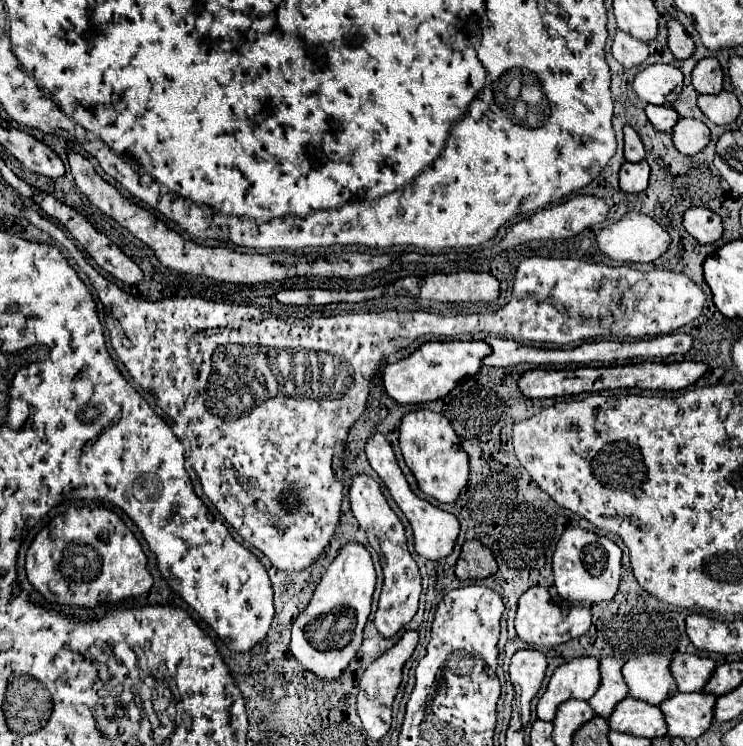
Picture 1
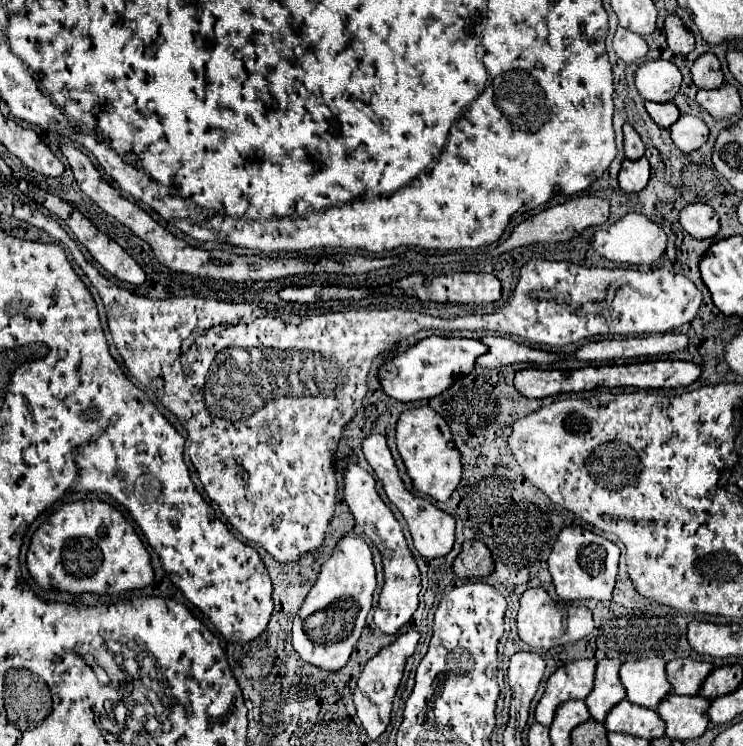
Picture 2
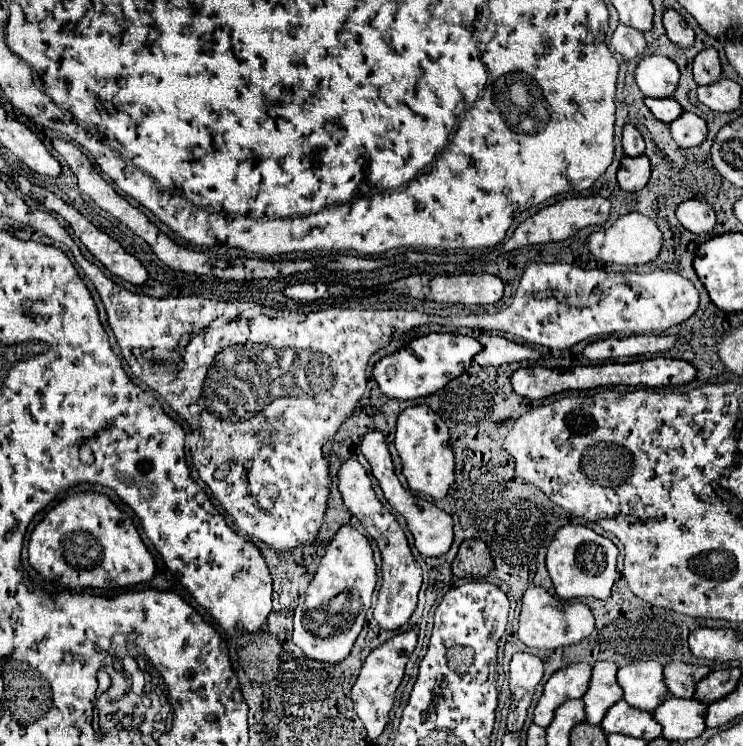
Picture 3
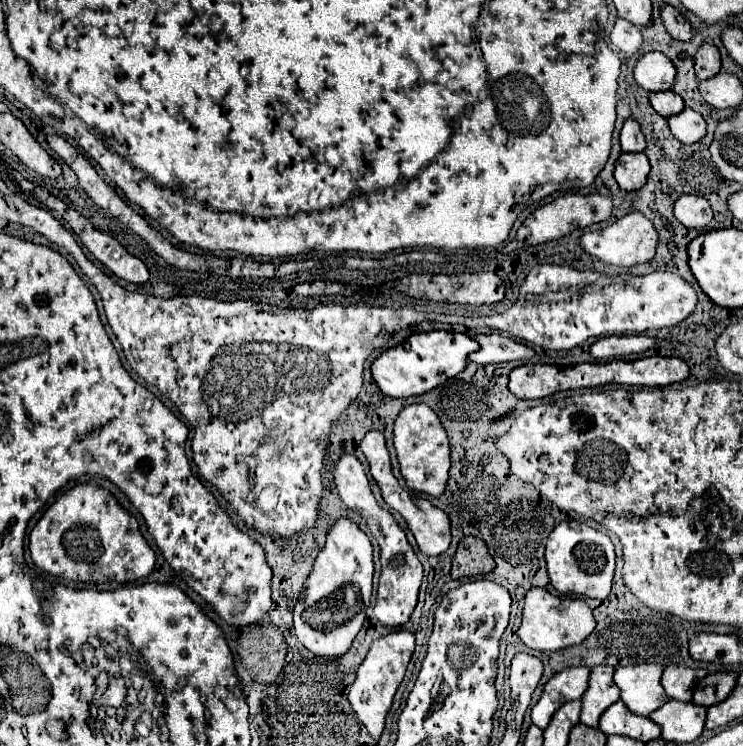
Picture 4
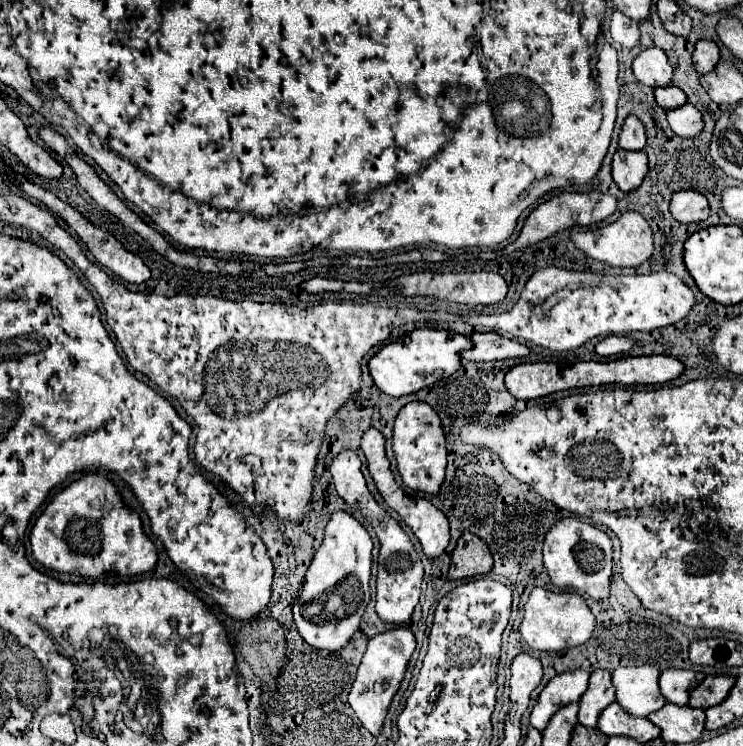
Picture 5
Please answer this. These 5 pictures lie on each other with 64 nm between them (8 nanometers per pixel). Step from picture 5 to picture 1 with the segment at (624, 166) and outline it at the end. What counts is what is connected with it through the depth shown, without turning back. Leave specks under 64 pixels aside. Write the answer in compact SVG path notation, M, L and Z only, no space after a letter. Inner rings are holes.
M646 160L640 162L624 162L620 168L620 188L624 192L642 192L648 186L650 166Z

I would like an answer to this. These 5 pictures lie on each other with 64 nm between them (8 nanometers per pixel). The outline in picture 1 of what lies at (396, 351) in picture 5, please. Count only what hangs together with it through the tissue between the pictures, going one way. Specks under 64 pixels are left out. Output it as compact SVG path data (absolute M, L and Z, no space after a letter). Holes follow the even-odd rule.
M430 340L424 342L416 352L410 356L388 364L382 370L382 382L386 388L386 394L394 398L398 404L422 404L432 402L448 394L462 378L470 378L470 374L476 374L480 368L480 362L484 356L490 354L490 346L480 340L452 340L452 342L438 342Z

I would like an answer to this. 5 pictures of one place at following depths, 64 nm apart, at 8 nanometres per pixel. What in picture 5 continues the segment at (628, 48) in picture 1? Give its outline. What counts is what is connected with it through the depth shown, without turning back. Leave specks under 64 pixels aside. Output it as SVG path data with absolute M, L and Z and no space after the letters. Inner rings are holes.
M620 10L612 12L612 22L610 22L610 32L612 38L624 46L624 48L634 48L640 40L640 32L638 32L638 22L628 18L626 14L622 14Z

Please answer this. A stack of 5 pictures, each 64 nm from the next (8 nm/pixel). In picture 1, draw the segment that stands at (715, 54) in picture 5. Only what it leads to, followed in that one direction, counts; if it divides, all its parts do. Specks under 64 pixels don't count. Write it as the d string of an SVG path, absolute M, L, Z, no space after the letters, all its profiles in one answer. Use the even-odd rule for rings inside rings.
M714 56L702 58L692 70L692 84L700 94L718 94L722 90L722 68Z

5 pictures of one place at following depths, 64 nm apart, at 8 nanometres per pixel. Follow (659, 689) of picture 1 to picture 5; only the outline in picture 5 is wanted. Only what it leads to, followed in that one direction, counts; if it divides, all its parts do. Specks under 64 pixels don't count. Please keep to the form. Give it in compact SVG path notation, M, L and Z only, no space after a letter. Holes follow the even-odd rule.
M632 666L616 668L612 672L612 682L616 688L616 702L630 716L648 716L660 710L666 700L658 688L660 672L654 666Z

